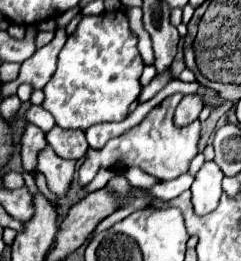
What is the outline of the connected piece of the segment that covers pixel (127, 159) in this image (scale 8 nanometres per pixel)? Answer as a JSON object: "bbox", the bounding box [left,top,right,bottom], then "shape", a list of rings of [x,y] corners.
{"bbox":[78,93,200,185],"shape":[[[176,93],[168,99],[164,99],[158,107],[154,107],[140,125],[132,127],[130,131],[122,133],[120,137],[110,139],[104,149],[94,151],[88,149],[84,163],[78,171],[80,183],[88,185],[96,173],[100,169],[128,169],[128,167],[140,167],[142,171],[146,171],[148,175],[160,179],[160,181],[168,181],[168,179],[176,179],[182,173],[188,173],[190,169],[190,161],[194,159],[194,155],[198,153],[198,139],[200,139],[200,121],[190,123],[188,127],[176,127],[172,123],[172,115],[176,105],[180,103],[182,95]]]}

